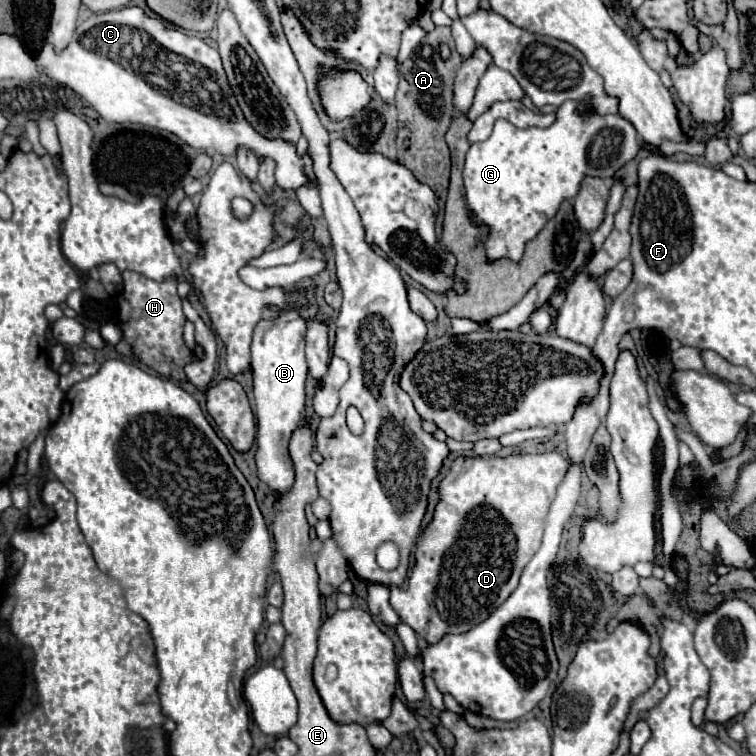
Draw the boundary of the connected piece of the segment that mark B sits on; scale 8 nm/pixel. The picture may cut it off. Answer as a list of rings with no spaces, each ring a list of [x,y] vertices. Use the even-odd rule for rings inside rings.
[[[283,313],[277,321],[259,321],[251,345],[251,369],[257,415],[257,475],[277,495],[285,495],[295,481],[295,465],[289,455],[289,439],[299,427],[305,409],[305,319],[299,313]]]

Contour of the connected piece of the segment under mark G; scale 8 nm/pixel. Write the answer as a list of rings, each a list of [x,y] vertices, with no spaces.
[[[565,101],[557,113],[551,127],[529,127],[517,129],[507,119],[497,119],[493,133],[483,143],[473,143],[467,151],[467,161],[463,169],[465,181],[465,205],[471,215],[471,223],[489,229],[487,241],[483,243],[485,257],[489,263],[497,259],[509,259],[519,263],[525,251],[525,243],[531,241],[545,223],[557,213],[563,201],[571,201],[577,195],[583,177],[611,179],[627,161],[631,161],[639,151],[637,131],[621,115],[577,115],[577,103]]]

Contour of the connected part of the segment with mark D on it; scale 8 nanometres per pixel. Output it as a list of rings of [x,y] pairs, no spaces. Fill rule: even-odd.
[[[559,453],[507,455],[507,457],[457,457],[439,483],[439,501],[431,523],[419,535],[415,567],[405,591],[391,591],[397,615],[429,645],[447,633],[465,633],[485,621],[517,587],[523,567],[541,545],[543,523],[557,485],[565,475],[565,457]]]

